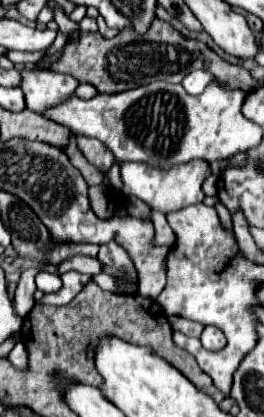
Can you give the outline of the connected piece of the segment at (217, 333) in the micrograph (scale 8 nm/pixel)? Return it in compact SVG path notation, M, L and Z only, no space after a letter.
M207 325L207 327L203 329L203 333L201 333L201 343L203 343L205 349L217 351L217 349L225 347L225 335L223 335L221 329L217 329L217 327L213 327L213 325Z

